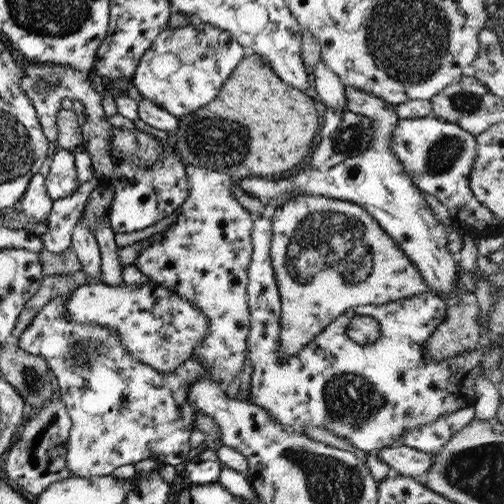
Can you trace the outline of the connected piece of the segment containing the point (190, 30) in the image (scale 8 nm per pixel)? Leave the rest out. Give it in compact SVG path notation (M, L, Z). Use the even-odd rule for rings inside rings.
M194 20L184 27L162 30L139 59L130 82L141 97L179 118L211 102L243 54L227 31Z

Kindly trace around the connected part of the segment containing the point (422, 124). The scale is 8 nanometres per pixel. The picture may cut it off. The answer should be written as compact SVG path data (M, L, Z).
M433 116L399 119L389 139L391 154L399 160L403 172L420 192L435 196L448 209L451 217L455 216L457 220L467 218L467 226L475 222L475 228L483 228L491 222L491 212L473 196L467 182L471 161L475 159L475 145L477 142L473 134L453 122L441 121Z

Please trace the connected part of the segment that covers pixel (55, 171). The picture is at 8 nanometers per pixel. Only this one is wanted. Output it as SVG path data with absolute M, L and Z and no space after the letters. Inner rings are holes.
M55 147L50 152L51 164L44 177L44 187L52 201L71 196L79 188L73 153L73 150Z

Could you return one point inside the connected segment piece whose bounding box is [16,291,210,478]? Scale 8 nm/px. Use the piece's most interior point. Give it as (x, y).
(122, 411)

